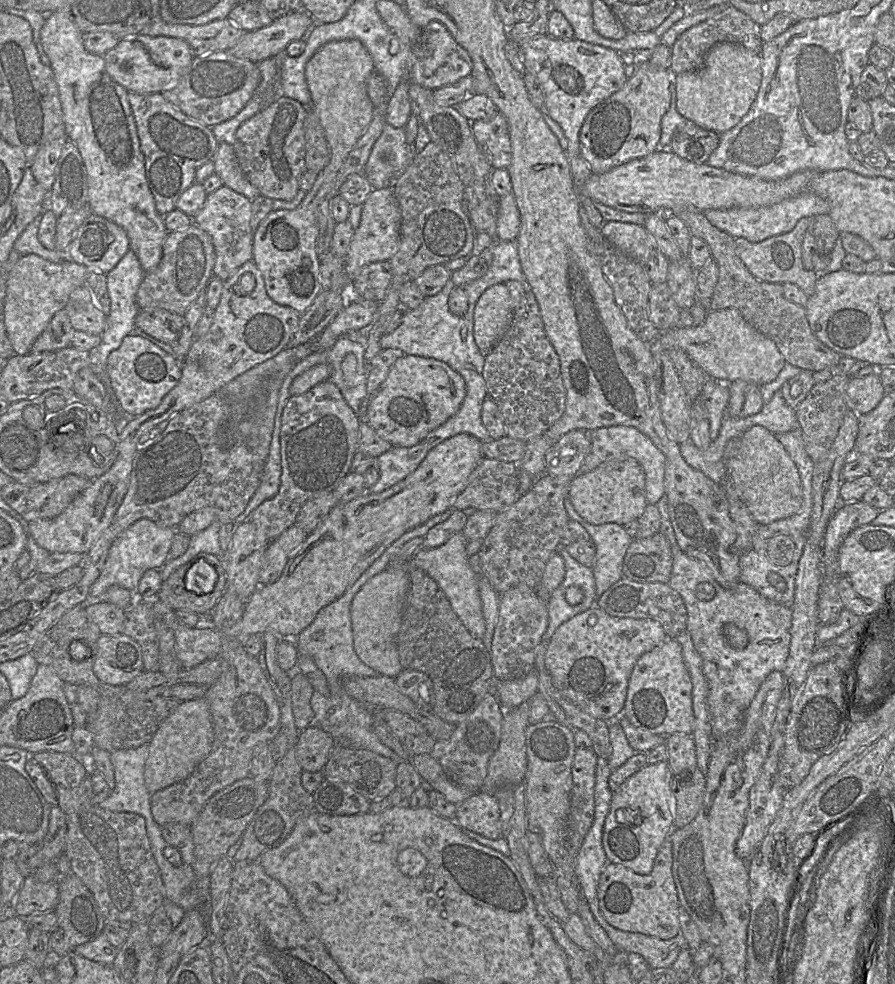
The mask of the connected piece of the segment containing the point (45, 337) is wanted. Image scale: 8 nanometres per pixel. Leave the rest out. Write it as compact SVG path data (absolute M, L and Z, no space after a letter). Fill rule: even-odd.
M60 310L36 339L30 353L38 354L70 347L74 332L67 312Z

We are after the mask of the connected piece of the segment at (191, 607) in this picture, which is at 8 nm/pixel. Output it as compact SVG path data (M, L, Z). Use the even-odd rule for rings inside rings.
M200 552L188 562L178 567L171 575L162 582L160 591L156 597L162 600L174 610L184 609L194 612L203 618L213 610L213 607L222 596L226 588L226 573L223 560L217 559L212 554ZM199 558L205 558L217 571L218 580L214 589L207 594L198 595L185 587L185 575L190 566Z

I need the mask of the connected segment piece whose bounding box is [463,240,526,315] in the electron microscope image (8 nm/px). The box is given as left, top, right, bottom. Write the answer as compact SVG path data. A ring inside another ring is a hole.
M496 240L492 245L492 264L481 278L476 279L466 284L463 289L466 292L468 298L468 307L473 307L473 315L476 303L482 293L495 284L505 283L508 280L525 280L525 274L522 271L522 267L519 260L518 247L516 240L502 241Z

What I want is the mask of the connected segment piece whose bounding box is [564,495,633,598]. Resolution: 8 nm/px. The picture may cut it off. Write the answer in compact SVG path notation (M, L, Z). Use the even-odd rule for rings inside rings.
M569 495L565 498L564 505L570 519L579 522L595 544L596 554L592 571L599 598L623 577L624 556L633 538L617 523L594 525L586 521L576 512Z

